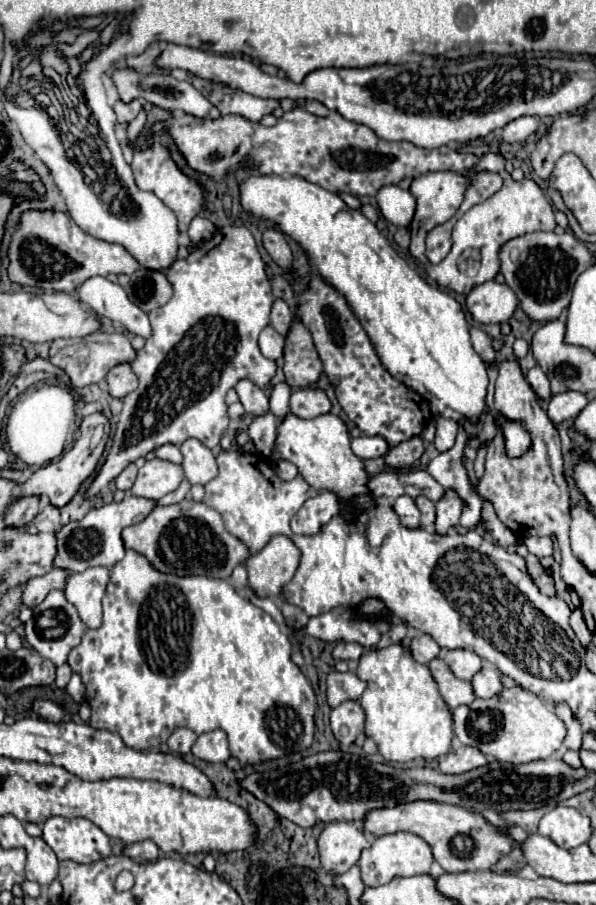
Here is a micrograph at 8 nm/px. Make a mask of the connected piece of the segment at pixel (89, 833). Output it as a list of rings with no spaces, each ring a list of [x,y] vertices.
[[[52,816],[42,824],[42,838],[56,852],[58,860],[90,864],[112,854],[110,838],[86,818]]]

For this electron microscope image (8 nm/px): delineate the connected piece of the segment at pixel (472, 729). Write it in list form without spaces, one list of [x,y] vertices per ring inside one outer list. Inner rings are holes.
[[[520,686],[504,689],[502,696],[494,696],[488,700],[476,698],[472,704],[458,706],[454,712],[454,732],[458,740],[466,746],[480,748],[486,756],[492,756],[498,762],[510,762],[510,764],[524,764],[532,760],[544,760],[550,758],[560,746],[566,736],[564,722],[546,708],[540,698],[534,692],[528,692]],[[484,712],[498,712],[498,722],[492,722],[490,732],[482,732],[476,728],[476,720]]]

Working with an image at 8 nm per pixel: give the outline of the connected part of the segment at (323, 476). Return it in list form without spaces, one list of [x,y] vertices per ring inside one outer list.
[[[288,414],[286,420],[278,424],[278,438],[272,452],[272,460],[290,460],[298,468],[298,474],[314,490],[328,490],[336,494],[344,506],[350,506],[342,510],[342,518],[346,522],[354,522],[360,512],[366,512],[376,506],[376,500],[368,488],[368,474],[364,470],[364,464],[350,450],[350,436],[346,424],[334,414],[322,414],[310,420]]]

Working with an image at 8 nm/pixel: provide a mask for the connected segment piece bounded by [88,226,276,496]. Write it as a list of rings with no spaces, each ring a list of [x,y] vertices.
[[[224,226],[212,238],[206,240],[196,252],[192,252],[186,260],[176,260],[168,274],[168,282],[174,288],[174,294],[168,304],[162,308],[154,308],[150,312],[152,336],[146,340],[144,348],[138,350],[136,360],[132,362],[132,370],[138,376],[140,384],[134,392],[130,392],[122,402],[124,408],[118,416],[114,446],[100,468],[96,480],[92,482],[88,496],[100,494],[130,462],[148,452],[156,450],[162,444],[180,446],[186,438],[196,438],[204,446],[214,448],[220,444],[222,434],[228,428],[228,414],[224,396],[230,388],[234,388],[240,380],[250,380],[260,388],[270,386],[270,380],[276,374],[276,362],[268,360],[260,354],[258,334],[262,328],[270,324],[270,308],[274,302],[272,288],[266,276],[266,266],[258,254],[254,236],[244,226]]]

